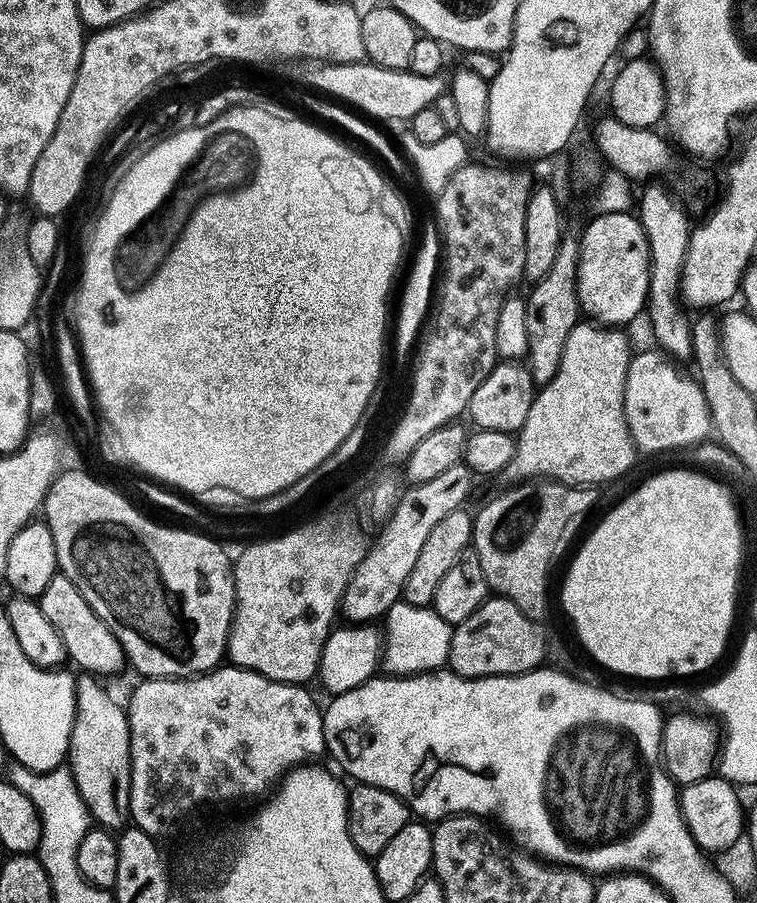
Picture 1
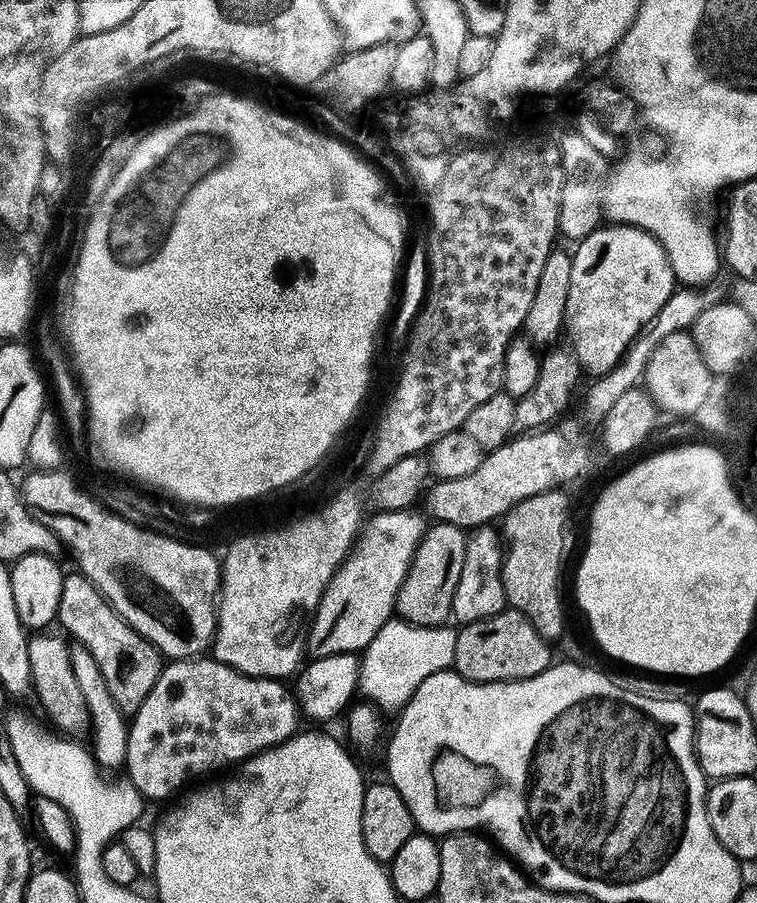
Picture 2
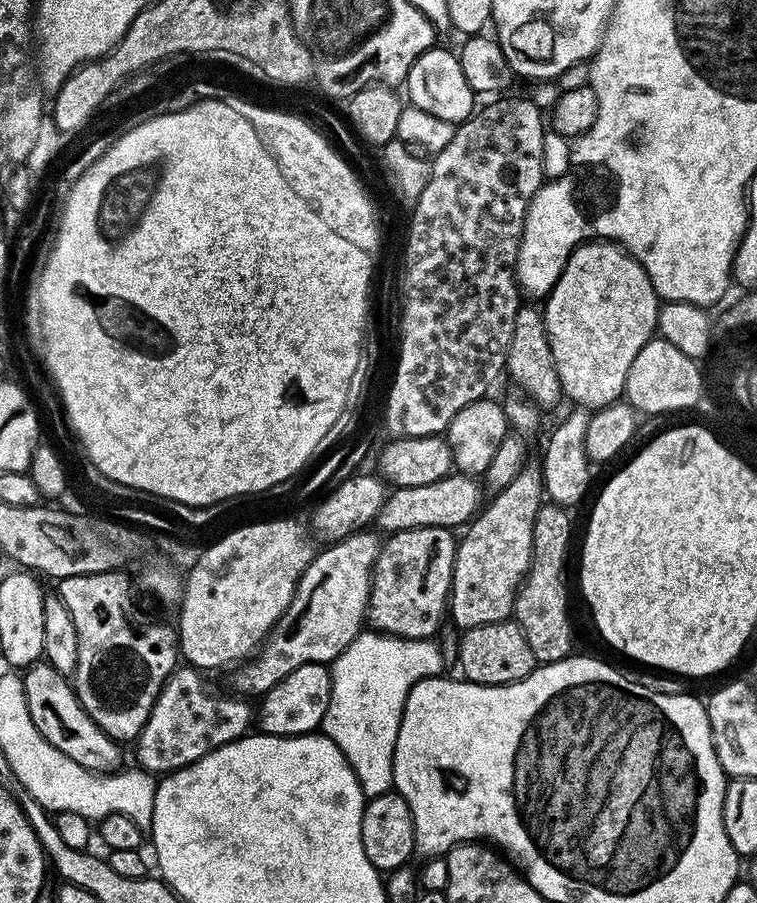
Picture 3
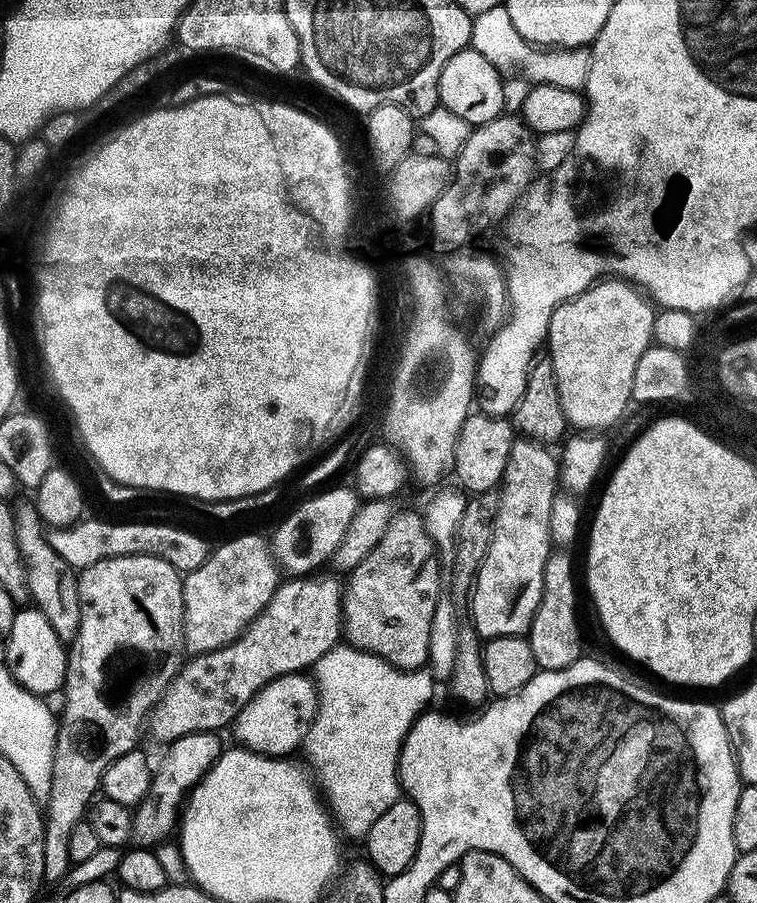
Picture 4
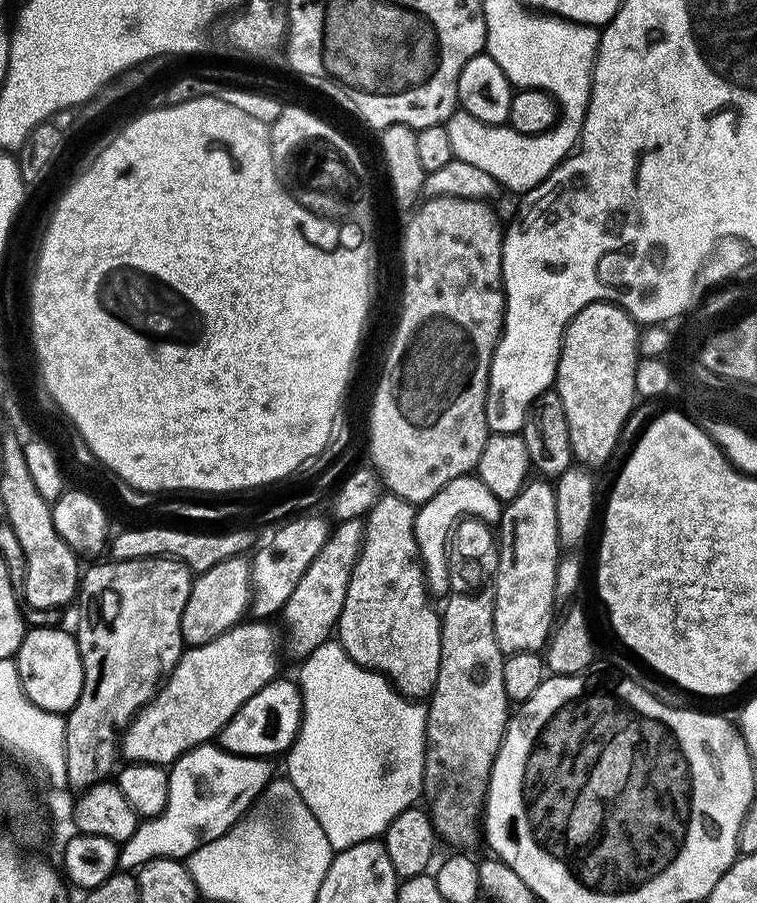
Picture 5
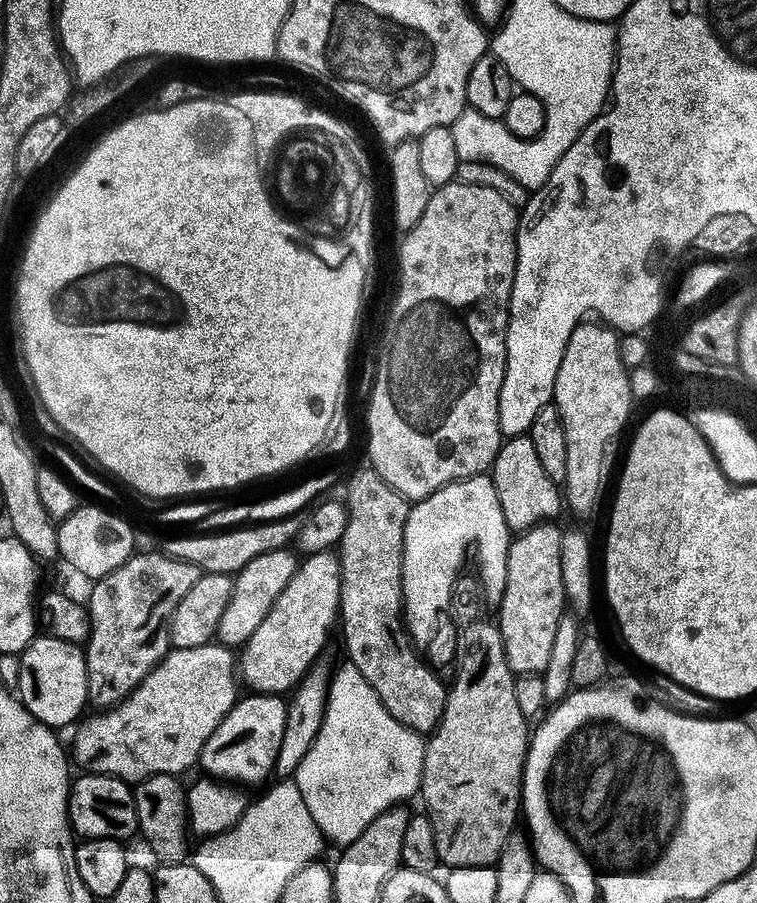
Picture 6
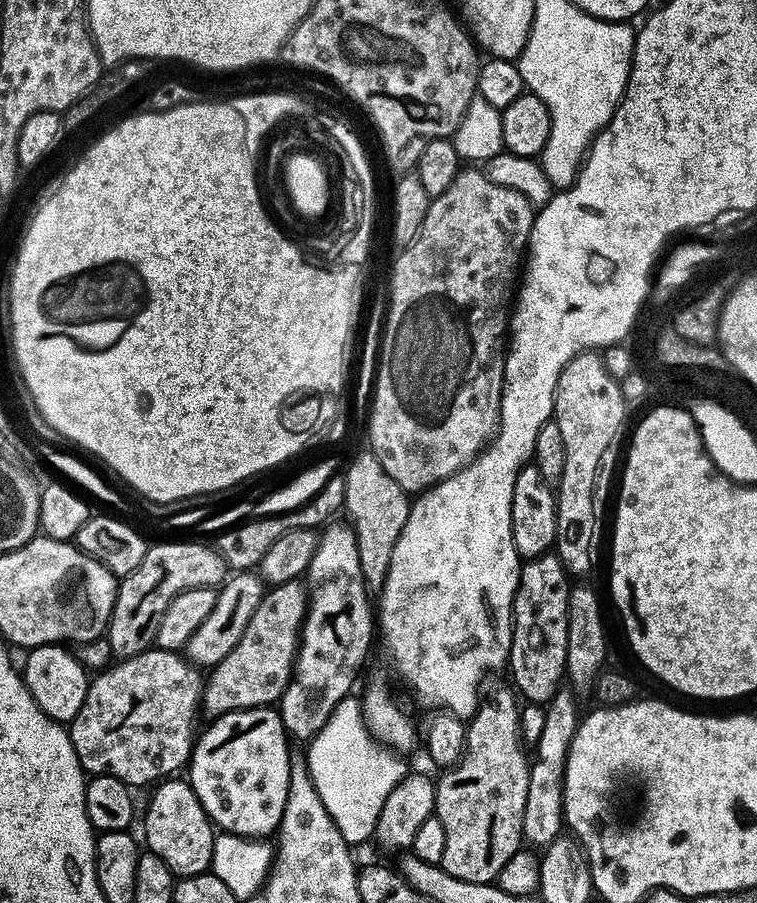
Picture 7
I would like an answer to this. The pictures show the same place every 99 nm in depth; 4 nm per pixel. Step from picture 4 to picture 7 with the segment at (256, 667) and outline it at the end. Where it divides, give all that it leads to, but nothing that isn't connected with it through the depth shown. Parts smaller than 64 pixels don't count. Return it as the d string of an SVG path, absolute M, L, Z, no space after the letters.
M149 650L141 656L121 659L119 663L113 672L104 672L89 683L86 702L82 702L78 718L74 718L70 725L72 745L85 773L93 777L112 776L132 790L147 784L156 786L189 767L198 736L196 723L202 717L206 680L201 669L175 652Z

